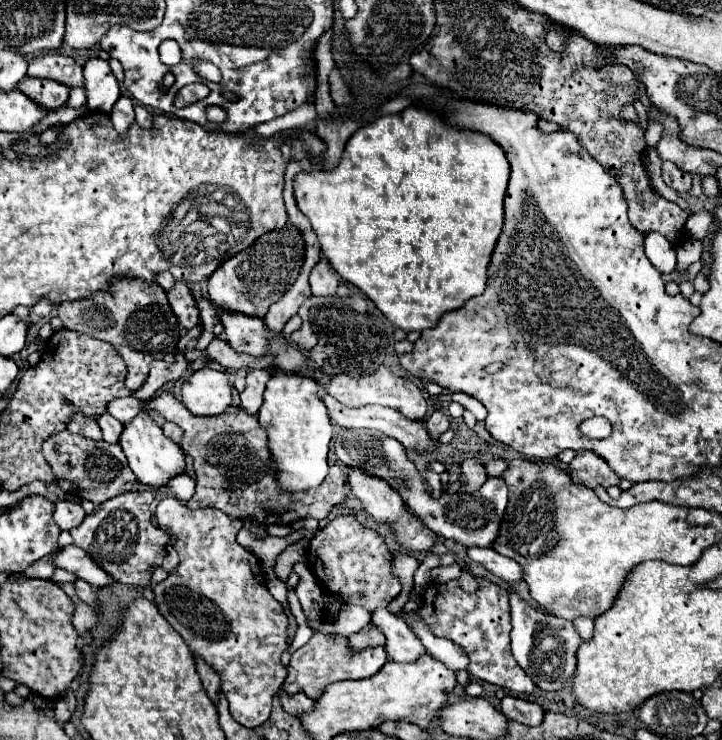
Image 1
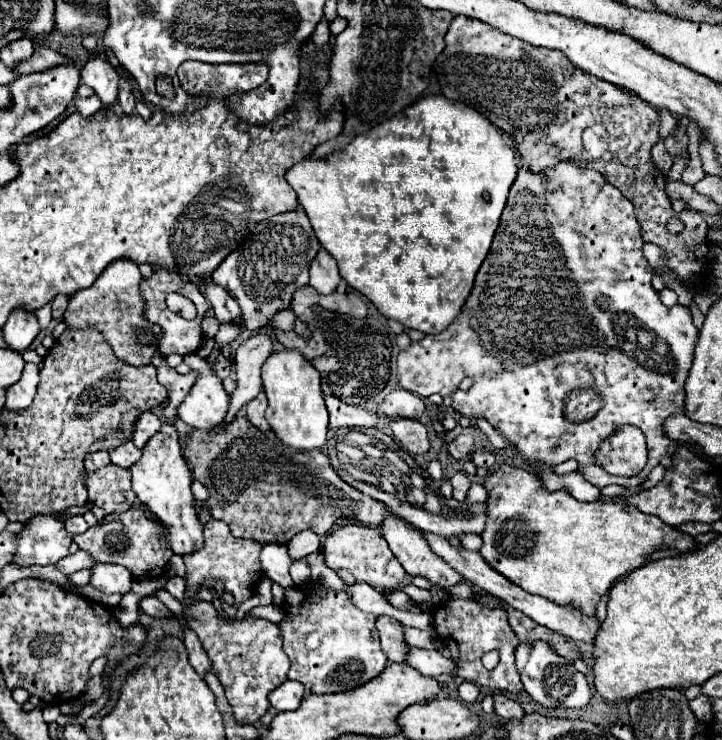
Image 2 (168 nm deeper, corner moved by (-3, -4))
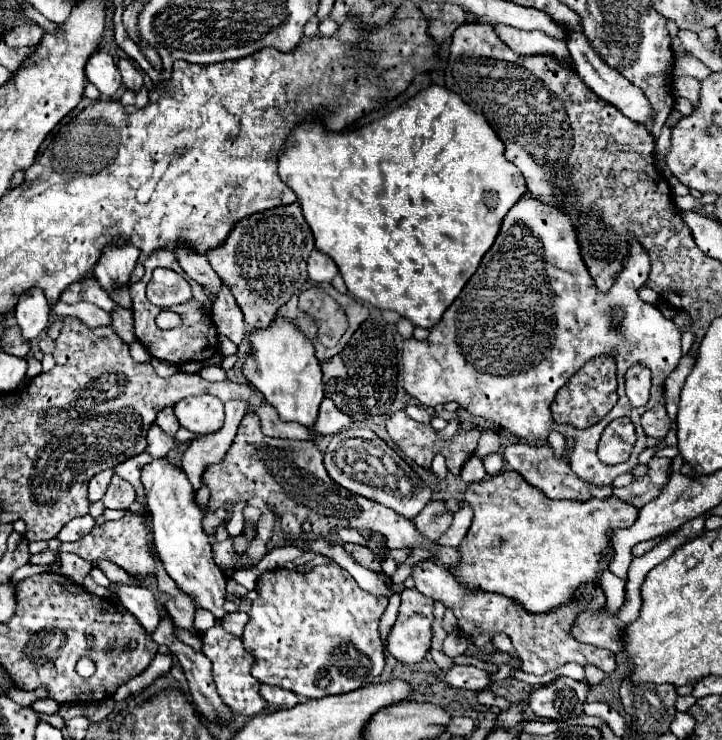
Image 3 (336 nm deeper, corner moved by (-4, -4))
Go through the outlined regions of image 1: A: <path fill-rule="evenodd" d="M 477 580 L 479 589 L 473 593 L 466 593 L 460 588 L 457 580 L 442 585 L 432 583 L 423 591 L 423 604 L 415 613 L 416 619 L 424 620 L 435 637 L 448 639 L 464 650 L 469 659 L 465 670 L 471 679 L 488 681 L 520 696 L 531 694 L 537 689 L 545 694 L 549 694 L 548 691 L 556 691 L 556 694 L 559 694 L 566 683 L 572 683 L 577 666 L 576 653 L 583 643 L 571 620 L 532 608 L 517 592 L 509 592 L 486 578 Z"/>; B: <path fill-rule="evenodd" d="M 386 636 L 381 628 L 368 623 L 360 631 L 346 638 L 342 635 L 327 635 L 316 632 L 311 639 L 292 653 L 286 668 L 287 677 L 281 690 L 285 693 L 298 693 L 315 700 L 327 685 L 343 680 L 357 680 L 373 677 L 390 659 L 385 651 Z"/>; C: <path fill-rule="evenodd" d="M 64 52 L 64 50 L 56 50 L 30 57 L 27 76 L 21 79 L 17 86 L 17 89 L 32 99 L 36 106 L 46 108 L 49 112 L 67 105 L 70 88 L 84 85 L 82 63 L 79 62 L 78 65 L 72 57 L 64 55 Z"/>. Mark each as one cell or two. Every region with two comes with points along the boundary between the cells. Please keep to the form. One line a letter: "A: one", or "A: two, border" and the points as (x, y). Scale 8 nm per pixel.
A: two, border (509, 592), (510, 651), (514, 661), (533, 682), (536, 689)
B: two, border (348, 638), (348, 643), (357, 650), (364, 649), (367, 646), (384, 646)
C: two, border (27, 76), (52, 78), (63, 82), (69, 88)

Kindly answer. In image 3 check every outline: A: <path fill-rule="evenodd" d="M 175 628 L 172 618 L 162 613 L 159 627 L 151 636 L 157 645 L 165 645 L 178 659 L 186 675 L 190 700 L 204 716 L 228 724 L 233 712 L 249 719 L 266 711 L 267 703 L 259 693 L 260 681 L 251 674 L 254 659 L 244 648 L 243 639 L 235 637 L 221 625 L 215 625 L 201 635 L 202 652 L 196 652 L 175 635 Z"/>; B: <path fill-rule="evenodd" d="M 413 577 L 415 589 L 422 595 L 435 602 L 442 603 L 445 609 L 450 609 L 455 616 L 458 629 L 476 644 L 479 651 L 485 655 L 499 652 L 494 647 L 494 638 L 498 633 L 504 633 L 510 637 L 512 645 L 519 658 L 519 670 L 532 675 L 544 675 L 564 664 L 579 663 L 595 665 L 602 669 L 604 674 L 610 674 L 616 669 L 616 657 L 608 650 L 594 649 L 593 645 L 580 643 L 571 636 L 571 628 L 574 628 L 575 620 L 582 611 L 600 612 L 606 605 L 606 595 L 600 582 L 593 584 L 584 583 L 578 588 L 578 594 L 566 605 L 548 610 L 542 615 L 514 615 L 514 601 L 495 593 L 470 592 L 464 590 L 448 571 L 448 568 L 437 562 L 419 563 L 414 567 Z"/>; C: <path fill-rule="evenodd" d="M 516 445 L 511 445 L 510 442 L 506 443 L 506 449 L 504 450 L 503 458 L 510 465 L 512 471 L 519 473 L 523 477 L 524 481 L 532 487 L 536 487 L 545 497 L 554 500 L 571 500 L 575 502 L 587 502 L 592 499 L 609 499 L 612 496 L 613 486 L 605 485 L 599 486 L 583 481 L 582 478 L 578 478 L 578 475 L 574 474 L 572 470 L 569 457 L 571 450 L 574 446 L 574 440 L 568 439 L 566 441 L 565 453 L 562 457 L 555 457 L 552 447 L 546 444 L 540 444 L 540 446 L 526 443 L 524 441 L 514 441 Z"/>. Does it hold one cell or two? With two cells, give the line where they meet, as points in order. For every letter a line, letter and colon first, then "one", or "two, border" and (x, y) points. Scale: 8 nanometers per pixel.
A: two, border (203, 652), (211, 663), (211, 676), (217, 694), (232, 712)
B: one
C: one

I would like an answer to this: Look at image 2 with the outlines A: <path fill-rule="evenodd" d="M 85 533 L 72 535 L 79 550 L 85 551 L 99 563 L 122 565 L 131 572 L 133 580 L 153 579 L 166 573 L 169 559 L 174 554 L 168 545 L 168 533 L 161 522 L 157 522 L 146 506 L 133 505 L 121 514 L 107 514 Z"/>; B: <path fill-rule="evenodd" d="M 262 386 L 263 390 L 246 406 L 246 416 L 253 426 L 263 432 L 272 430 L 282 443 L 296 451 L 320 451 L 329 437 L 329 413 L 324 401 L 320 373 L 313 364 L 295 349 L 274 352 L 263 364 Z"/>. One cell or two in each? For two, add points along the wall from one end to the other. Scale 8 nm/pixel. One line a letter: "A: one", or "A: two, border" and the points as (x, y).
A: one
B: two, border (263, 390), (267, 400), (264, 418), (270, 429)

